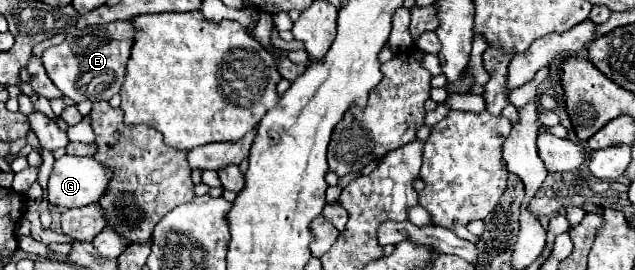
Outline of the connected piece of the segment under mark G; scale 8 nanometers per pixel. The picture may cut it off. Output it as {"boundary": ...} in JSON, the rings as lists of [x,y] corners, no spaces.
{"boundary":[[[64,155],[54,161],[54,169],[48,181],[48,201],[56,207],[86,207],[98,203],[108,193],[108,183],[112,179],[112,167],[96,161],[94,157],[72,157]]]}

